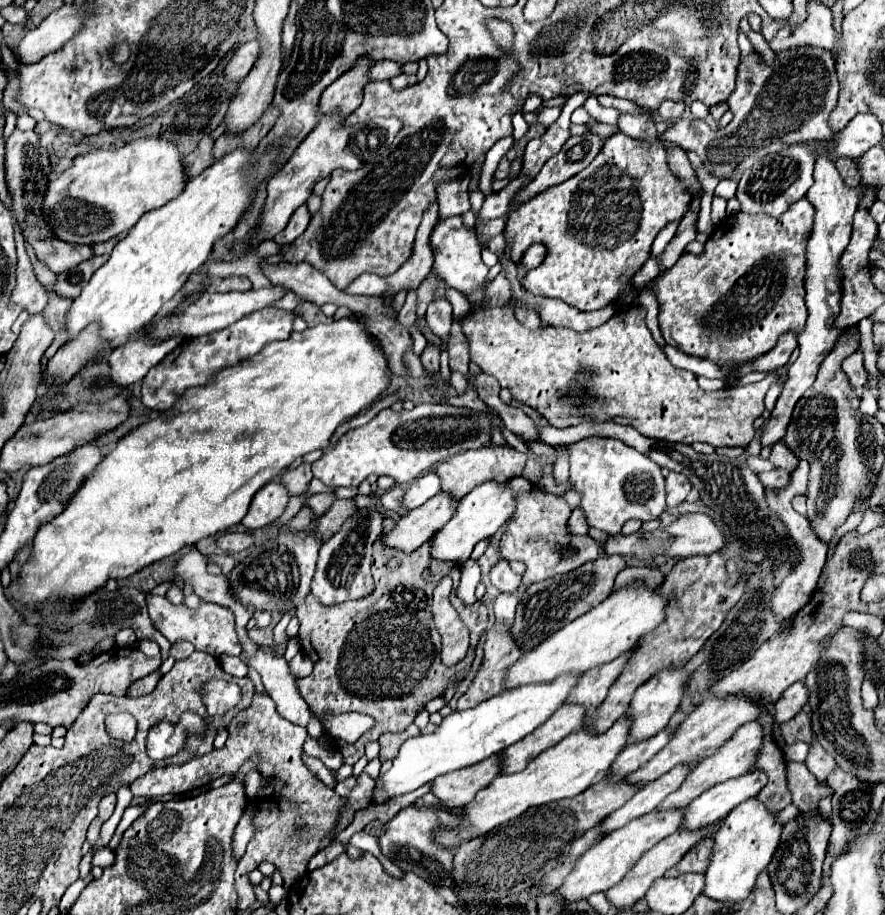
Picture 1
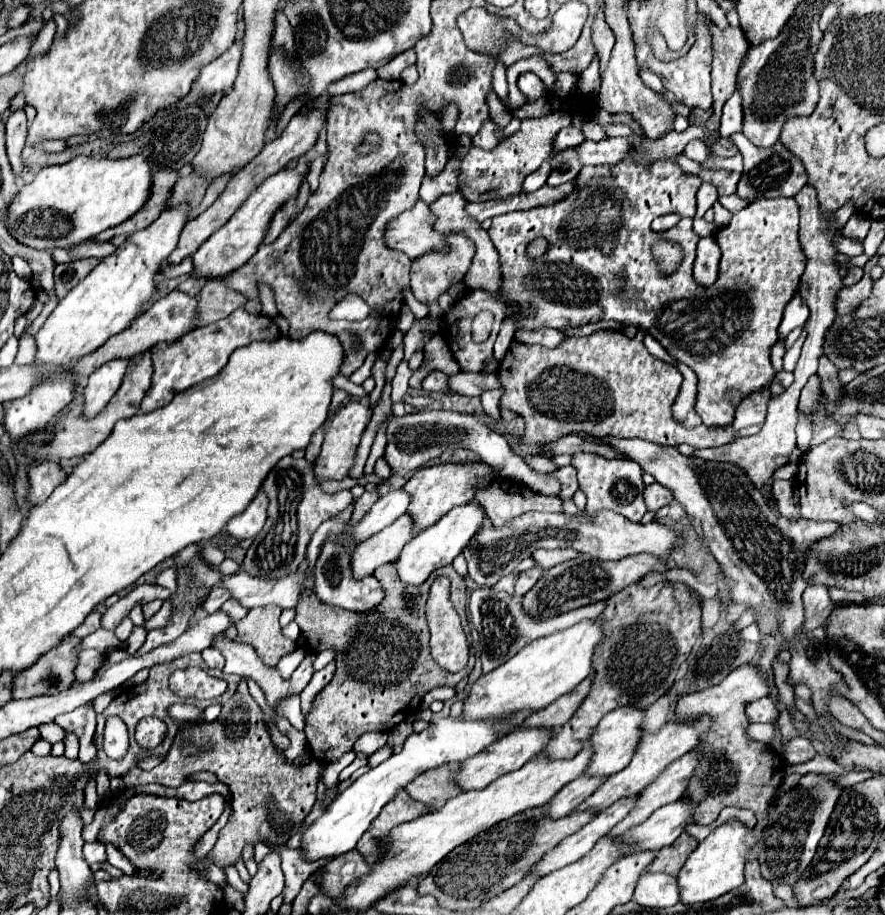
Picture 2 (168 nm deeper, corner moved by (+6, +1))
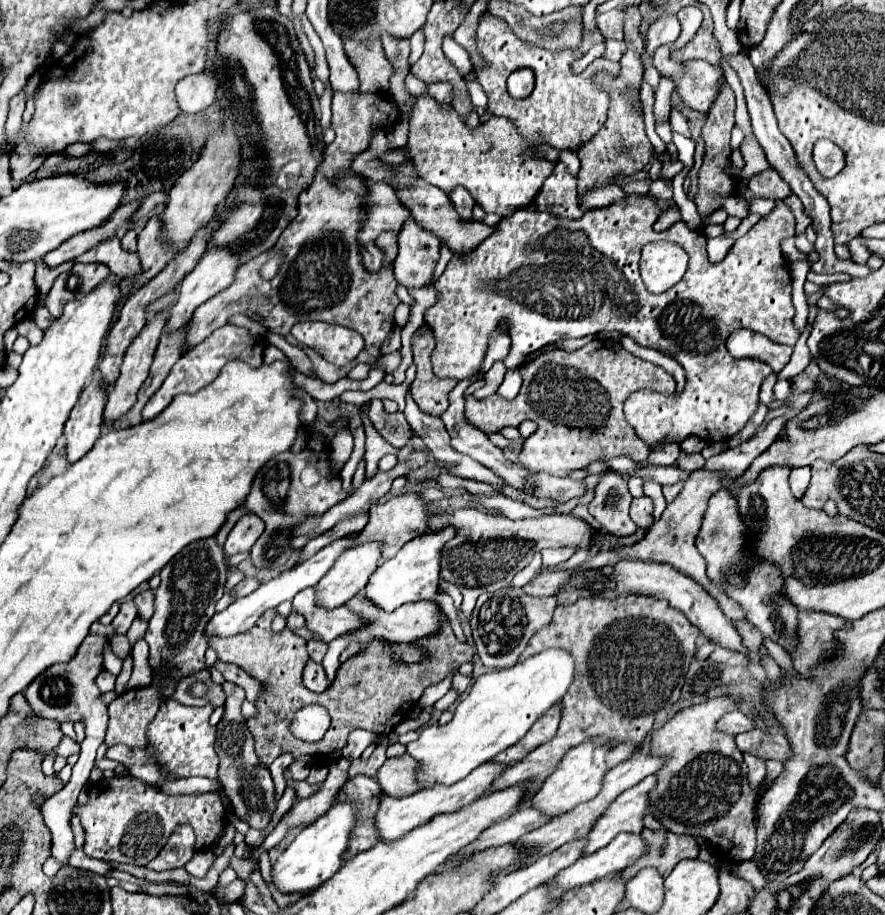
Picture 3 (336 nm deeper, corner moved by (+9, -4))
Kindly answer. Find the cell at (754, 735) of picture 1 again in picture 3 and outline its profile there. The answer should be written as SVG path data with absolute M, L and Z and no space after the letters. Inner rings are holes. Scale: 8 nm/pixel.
M648 776L642 782L638 782L634 788L622 792L594 822L588 834L588 842L582 850L582 856L592 854L598 848L606 846L620 832L638 834L640 828L644 826L642 818L646 814L646 804L648 804L646 794L650 792L650 788L654 788L654 776Z

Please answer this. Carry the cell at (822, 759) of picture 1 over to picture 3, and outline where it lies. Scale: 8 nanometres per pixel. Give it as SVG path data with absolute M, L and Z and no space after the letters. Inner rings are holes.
M760 728L738 734L736 746L742 752L748 752L764 760L774 758L786 762L786 756L790 756L790 744L786 744L786 738L780 732L762 732Z

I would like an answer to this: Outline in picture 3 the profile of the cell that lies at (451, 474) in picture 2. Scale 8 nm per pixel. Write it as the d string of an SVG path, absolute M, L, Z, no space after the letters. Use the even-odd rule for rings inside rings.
M406 492L402 496L394 496L386 504L374 504L370 508L370 522L358 534L358 538L356 538L354 544L358 546L358 544L366 544L366 542L380 542L382 544L382 560L388 560L388 558L396 556L396 552L406 542L410 542L416 536L420 536L420 534L426 532L428 514L430 514L428 502L420 500L420 496L416 492Z

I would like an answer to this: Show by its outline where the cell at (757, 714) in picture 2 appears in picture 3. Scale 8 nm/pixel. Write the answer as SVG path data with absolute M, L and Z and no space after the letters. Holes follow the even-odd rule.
M732 710L718 720L716 728L720 732L736 736L736 734L742 734L742 732L748 732L750 728L754 728L754 720L750 720L748 716L742 716L742 712L738 712L738 710Z

